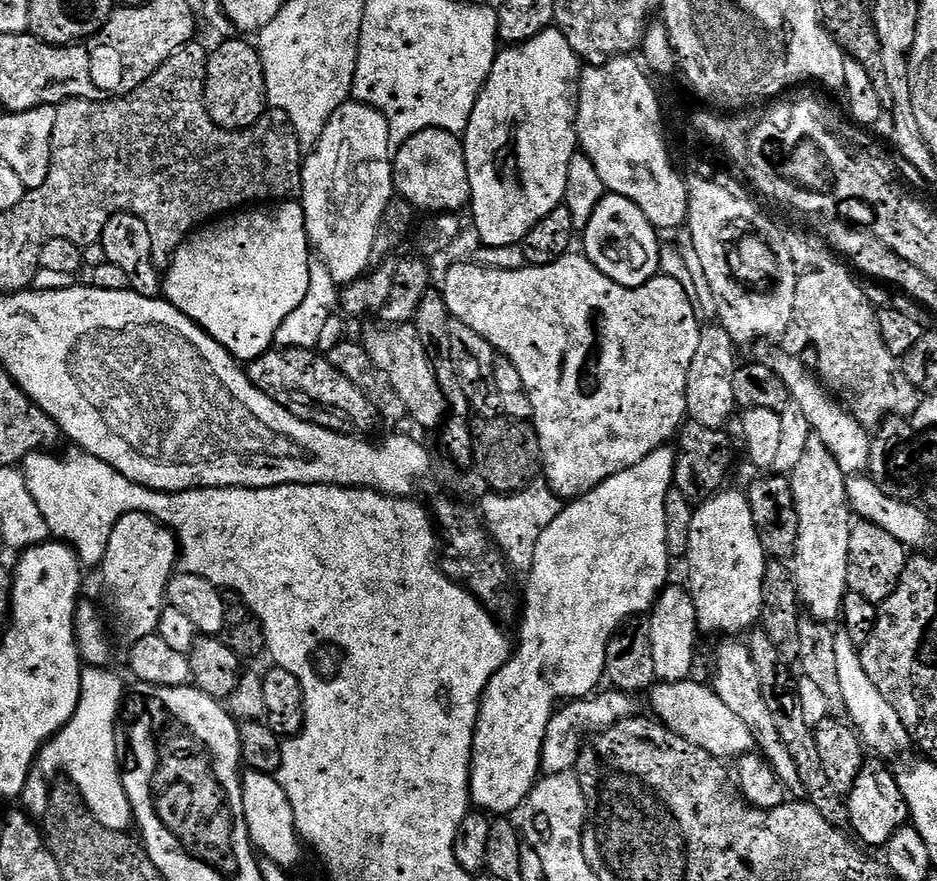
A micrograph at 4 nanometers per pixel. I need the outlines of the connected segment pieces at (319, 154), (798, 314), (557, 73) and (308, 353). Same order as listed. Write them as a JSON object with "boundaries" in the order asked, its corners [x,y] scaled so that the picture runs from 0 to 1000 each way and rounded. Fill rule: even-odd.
{"boundaries":[[[[370,114],[356,125],[336,163],[335,170],[330,177],[328,174],[321,185],[320,230],[324,236],[334,285],[347,300],[358,321],[368,325],[383,318],[396,303],[395,295],[401,285],[401,267],[409,253],[411,236],[420,225],[415,138],[401,123],[384,115]],[[367,159],[374,161],[376,184],[381,188],[376,203],[369,207],[362,204],[362,199],[354,192],[359,179],[356,173],[363,173],[361,161]],[[382,173],[391,173],[391,177],[384,177]],[[364,233],[365,240],[361,240]]],[[[838,262],[835,268],[835,277],[843,286],[844,308],[850,308],[850,328],[845,334],[843,333],[843,344],[848,354],[848,367],[858,371],[863,388],[871,394],[871,409],[875,412],[874,430],[895,451],[900,462],[922,487],[936,487],[949,471],[964,469],[968,459],[980,449],[980,442],[964,425],[962,410],[952,404],[942,388],[936,363],[936,351],[931,351],[925,334],[914,323],[912,316],[905,310],[906,301],[898,297],[893,287],[874,267],[861,268],[858,263]]],[[[593,30],[583,33],[578,39],[574,39],[570,43],[562,45],[560,50],[539,53],[537,57],[530,58],[529,69],[523,79],[520,93],[517,94],[517,101],[512,104],[510,116],[506,120],[506,125],[502,129],[502,138],[498,141],[498,148],[493,152],[493,162],[495,166],[495,178],[497,179],[497,193],[502,202],[502,216],[504,217],[502,229],[527,229],[523,234],[527,234],[529,243],[525,245],[527,250],[514,250],[511,252],[534,252],[534,229],[538,234],[538,254],[531,257],[546,257],[546,266],[561,267],[571,254],[578,247],[583,247],[583,243],[587,243],[592,236],[599,235],[604,220],[604,202],[606,201],[606,190],[608,188],[608,179],[616,176],[617,160],[615,158],[615,116],[617,112],[617,96],[619,94],[619,83],[621,81],[621,69],[615,62],[615,58],[608,52],[608,48],[604,48],[604,43],[598,33]]],[[[291,394],[264,414],[265,431],[275,444],[283,445],[286,454],[302,459],[309,465],[309,470],[314,470],[319,477],[329,477],[333,481],[351,486],[354,490],[393,493],[400,484],[401,477],[403,478],[402,463],[394,456],[391,447],[378,434],[353,414],[349,403],[336,404],[337,402],[332,395]]]]}

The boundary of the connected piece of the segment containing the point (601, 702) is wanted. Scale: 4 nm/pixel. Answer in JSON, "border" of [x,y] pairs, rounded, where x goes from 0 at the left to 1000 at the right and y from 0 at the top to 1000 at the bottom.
{"border":[[[654,781],[646,783],[648,784],[641,784],[631,792],[607,796],[590,809],[584,822],[578,851],[576,852],[577,875],[582,880],[602,877],[614,873],[623,840],[620,838],[618,829],[628,831],[626,833],[638,833],[660,818],[668,817],[680,809],[681,804],[676,796],[678,793],[671,787],[661,785]]]}

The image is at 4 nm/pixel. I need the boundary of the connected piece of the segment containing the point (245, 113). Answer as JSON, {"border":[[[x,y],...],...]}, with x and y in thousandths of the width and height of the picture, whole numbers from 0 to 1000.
{"border":[[[240,44],[229,56],[225,56],[222,75],[218,84],[218,118],[222,121],[222,132],[234,145],[265,145],[284,126],[284,106],[282,102],[282,81],[277,60],[260,45]]]}

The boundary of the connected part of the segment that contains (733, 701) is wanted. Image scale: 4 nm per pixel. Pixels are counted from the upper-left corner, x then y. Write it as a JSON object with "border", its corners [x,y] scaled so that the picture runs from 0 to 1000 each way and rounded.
{"border":[[[773,729],[764,738],[762,751],[762,773],[760,780],[768,795],[783,806],[788,814],[792,815],[800,826],[804,838],[807,840],[806,848],[810,850],[816,863],[824,868],[828,881],[836,888],[838,896],[845,899],[846,905],[854,906],[859,902],[856,888],[853,886],[851,871],[847,869],[847,862],[839,847],[830,827],[826,822],[826,814],[818,801],[818,792],[814,791],[813,775],[809,767],[809,759],[801,749],[801,741],[793,729]]]}

